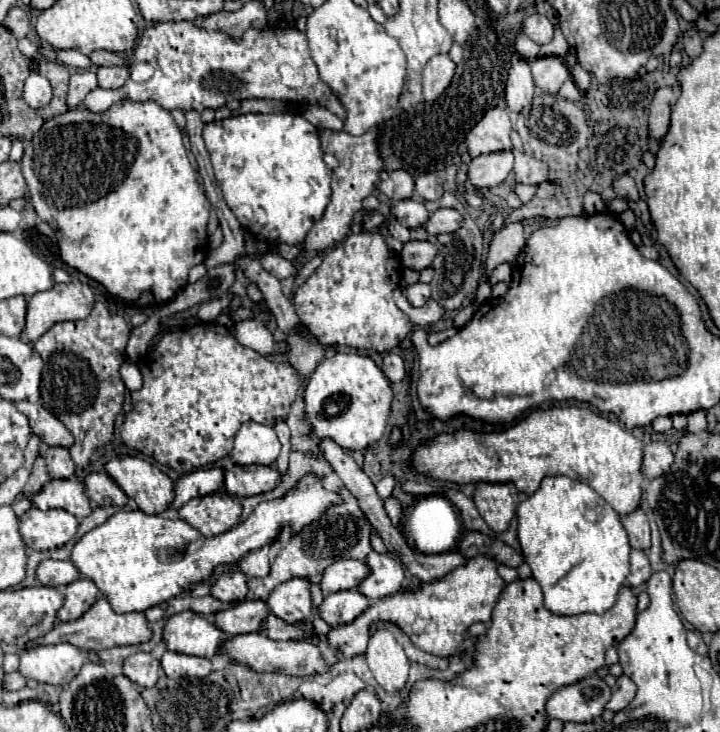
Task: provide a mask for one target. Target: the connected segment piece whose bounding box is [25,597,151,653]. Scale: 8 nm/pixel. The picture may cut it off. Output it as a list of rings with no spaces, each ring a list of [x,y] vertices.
[[[99,597],[93,603],[93,609],[89,609],[85,615],[81,615],[77,621],[69,621],[69,623],[57,623],[53,625],[53,629],[45,635],[45,637],[37,637],[37,641],[29,641],[29,645],[25,645],[25,649],[37,647],[37,645],[53,645],[53,643],[71,643],[83,651],[105,651],[105,649],[113,649],[113,647],[123,647],[123,645],[139,645],[151,639],[151,629],[149,623],[145,619],[143,613],[125,613],[119,615],[111,609],[109,601],[105,597]]]

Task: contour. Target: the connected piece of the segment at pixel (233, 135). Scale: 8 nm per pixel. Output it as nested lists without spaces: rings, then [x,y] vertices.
[[[247,113],[205,125],[203,139],[223,199],[227,207],[235,213],[243,229],[247,229],[255,239],[265,241],[269,245],[301,245],[313,223],[321,219],[331,195],[331,171],[323,163],[317,127],[313,127],[301,115]]]

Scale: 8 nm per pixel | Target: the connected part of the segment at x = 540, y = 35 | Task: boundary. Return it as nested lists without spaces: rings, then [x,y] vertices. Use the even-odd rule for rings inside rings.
[[[533,13],[533,15],[525,17],[525,21],[523,21],[523,33],[539,45],[549,43],[553,39],[553,29],[555,29],[553,23],[545,15],[539,15],[539,13]]]

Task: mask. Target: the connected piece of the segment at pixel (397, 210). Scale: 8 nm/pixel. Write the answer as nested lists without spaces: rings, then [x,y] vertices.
[[[403,199],[403,201],[393,203],[391,213],[393,213],[395,219],[397,219],[403,227],[407,227],[407,229],[421,227],[421,225],[425,225],[425,221],[429,219],[429,213],[427,213],[427,209],[423,207],[423,203],[421,203],[421,201],[413,201],[413,199]]]

